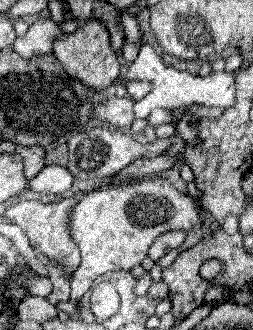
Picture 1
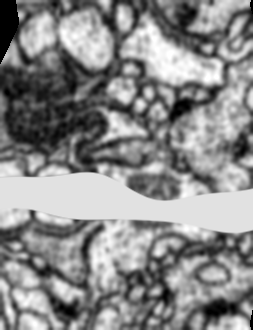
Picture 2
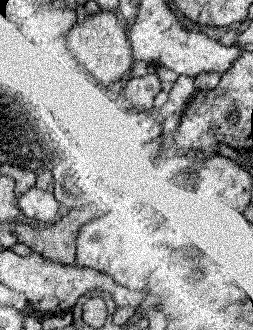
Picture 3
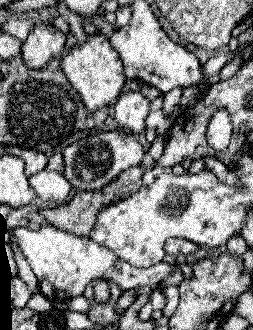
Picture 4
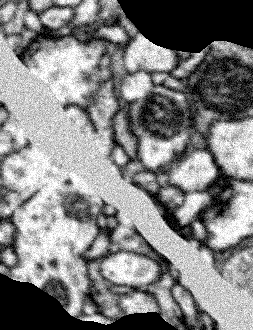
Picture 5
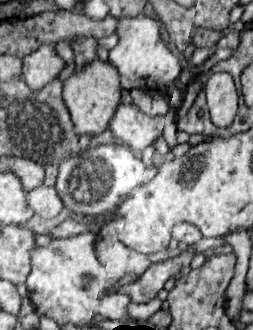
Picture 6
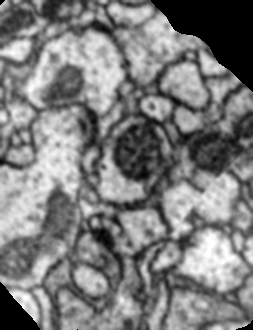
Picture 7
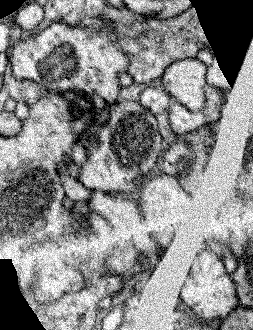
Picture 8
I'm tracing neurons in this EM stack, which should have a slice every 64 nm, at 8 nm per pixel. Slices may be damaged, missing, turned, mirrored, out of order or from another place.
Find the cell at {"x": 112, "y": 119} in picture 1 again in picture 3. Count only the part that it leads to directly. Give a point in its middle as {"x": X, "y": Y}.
{"x": 140, "y": 90}

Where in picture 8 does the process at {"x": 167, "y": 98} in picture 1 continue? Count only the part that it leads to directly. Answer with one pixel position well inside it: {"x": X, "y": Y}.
{"x": 204, "y": 286}

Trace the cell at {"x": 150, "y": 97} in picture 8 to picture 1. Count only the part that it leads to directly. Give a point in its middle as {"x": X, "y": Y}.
{"x": 54, "y": 180}

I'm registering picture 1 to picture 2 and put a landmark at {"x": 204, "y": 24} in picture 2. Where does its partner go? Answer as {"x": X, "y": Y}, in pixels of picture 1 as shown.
{"x": 207, "y": 40}

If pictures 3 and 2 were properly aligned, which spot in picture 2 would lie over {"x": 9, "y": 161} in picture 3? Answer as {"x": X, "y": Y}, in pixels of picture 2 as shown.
{"x": 21, "y": 149}

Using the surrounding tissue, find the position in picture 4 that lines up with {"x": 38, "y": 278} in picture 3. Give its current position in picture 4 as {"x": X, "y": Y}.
{"x": 50, "y": 257}

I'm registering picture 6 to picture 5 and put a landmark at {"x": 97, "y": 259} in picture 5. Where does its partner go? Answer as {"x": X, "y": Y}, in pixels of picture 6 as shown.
{"x": 221, "y": 138}

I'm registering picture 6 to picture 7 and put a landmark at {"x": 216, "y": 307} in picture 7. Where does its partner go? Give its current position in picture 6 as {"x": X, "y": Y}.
{"x": 168, "y": 14}

